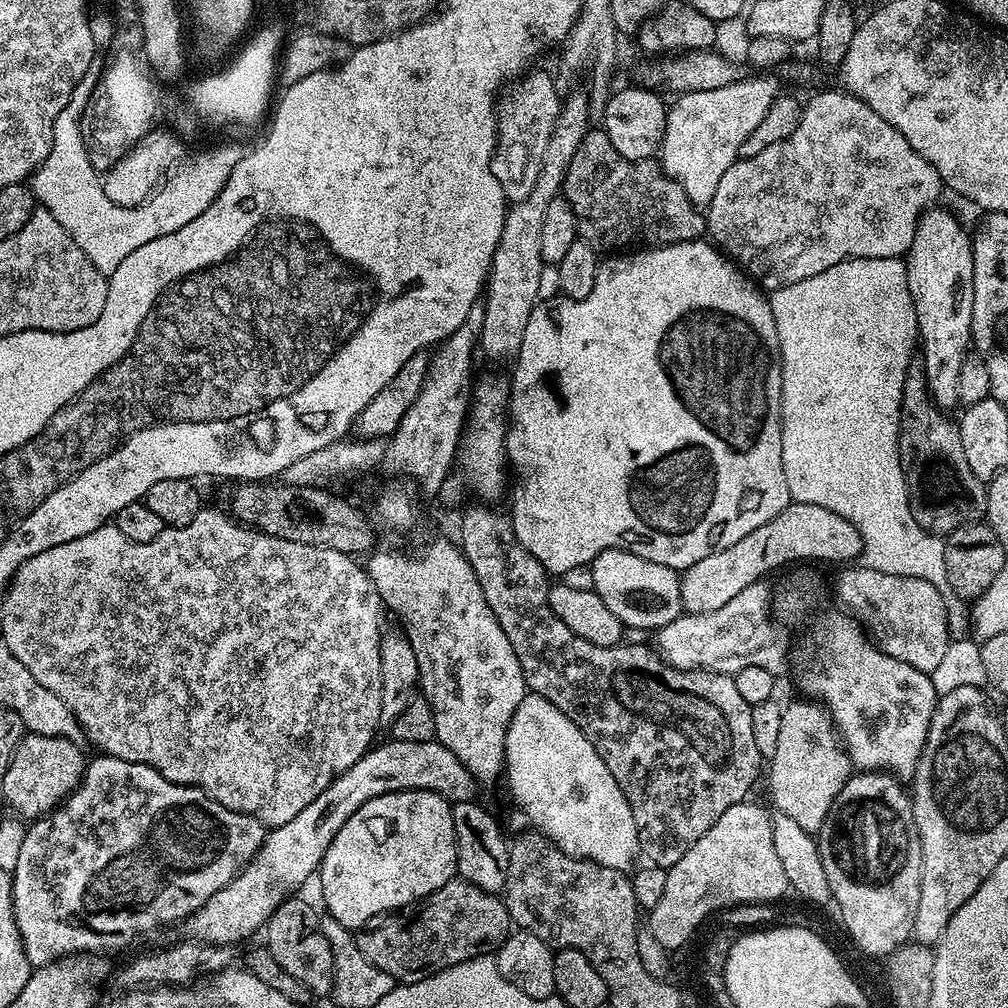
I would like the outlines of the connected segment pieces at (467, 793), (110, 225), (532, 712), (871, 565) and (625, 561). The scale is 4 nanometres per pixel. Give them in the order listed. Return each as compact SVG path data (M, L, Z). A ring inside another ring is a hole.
M391 738L385 739L385 744L377 743L368 749L350 770L341 776L335 776L286 826L271 829L264 837L264 844L256 852L250 863L240 869L218 894L214 894L202 907L183 921L182 928L189 932L191 939L206 944L233 946L239 940L258 933L268 923L268 919L285 897L289 895L288 888L296 888L308 879L317 875L322 858L334 842L334 834L346 826L346 818L358 810L370 798L378 798L391 792L433 792L444 797L449 802L471 800L477 794L477 785L472 775L434 738L426 742L402 742Z
M89 70L78 86L74 86L70 102L66 102L62 114L58 114L54 122L50 154L46 154L46 158L32 173L30 187L36 195L37 205L50 210L50 214L58 218L66 234L78 242L86 258L90 258L100 272L111 274L122 266L122 261L129 254L138 250L138 246L146 246L146 242L154 242L154 238L182 230L186 222L194 222L202 210L209 208L214 198L218 198L222 186L226 186L234 166L240 160L242 148L236 144L224 144L221 148L208 148L205 152L196 153L184 145L187 143L175 131L151 130L113 166L114 184L126 184L126 180L138 178L142 172L168 172L172 186L176 186L176 182L182 178L182 190L174 190L172 194L163 192L136 208L123 208L110 202L110 198L106 198L101 173L90 162L80 129L80 119L86 110L86 102L90 102L97 79L97 73Z
M526 694L514 710L514 718L506 730L504 766L508 788L516 804L528 815L533 829L539 830L549 840L559 844L567 856L578 856L582 860L593 860L596 864L610 866L625 874L631 873L641 859L638 842L638 826L626 802L626 794L614 782L614 774L606 766L604 758L594 750L590 738L554 702L535 694Z
M901 257L894 258L854 258L814 274L814 278L802 278L794 286L782 286L768 296L768 305L774 314L774 326L778 326L780 343L780 365L782 366L782 470L786 470L786 486L789 497L797 504L826 506L834 514L842 514L858 530L864 540L862 553L863 567L870 570L882 570L882 574L898 574L902 578L922 578L935 588L943 589L948 582L946 574L946 544L937 533L927 532L914 518L910 510L908 483L900 461L900 407L902 406L902 386L906 382L906 370L918 348L918 329L916 311L908 285L908 266Z
M617 548L598 554L590 567L594 574L592 591L598 594L598 598L602 598L602 602L606 602L606 606L610 606L612 613L618 614L625 629L659 630L677 620L684 612L680 589L681 573L677 569L638 558L638 554L630 554Z

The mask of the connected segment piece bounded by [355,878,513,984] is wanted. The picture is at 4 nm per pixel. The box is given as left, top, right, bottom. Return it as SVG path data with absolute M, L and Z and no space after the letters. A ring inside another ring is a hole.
M454 878L446 882L446 886L434 890L434 894L424 899L416 910L409 920L388 918L380 922L385 924L377 923L355 933L358 950L362 950L362 954L366 954L366 958L370 958L374 966L378 966L378 970L386 970L386 974L390 974L393 981L401 984L413 984L430 974L473 960L475 956L495 953L513 927L513 922L508 916L508 908L497 893L487 892L459 878Z

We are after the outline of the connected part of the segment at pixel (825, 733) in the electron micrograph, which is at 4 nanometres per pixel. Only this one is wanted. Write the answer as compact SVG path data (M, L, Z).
M799 698L785 707L782 731L778 733L778 747L766 768L768 790L772 794L775 811L798 822L802 830L819 833L820 827L832 812L834 802L854 774L852 759L841 741L836 724L825 705L807 698Z

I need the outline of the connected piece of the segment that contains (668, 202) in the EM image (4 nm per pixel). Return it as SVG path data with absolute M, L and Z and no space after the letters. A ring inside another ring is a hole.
M589 130L585 133L578 146L578 154L574 154L574 162L570 162L570 170L566 170L562 195L570 202L576 215L579 239L585 240L600 254L612 254L633 246L661 248L663 244L690 242L701 239L706 232L705 213L688 197L686 190L682 190L682 186L674 178L664 173L655 159L622 158L622 154L614 150L614 142L610 142L603 130Z

